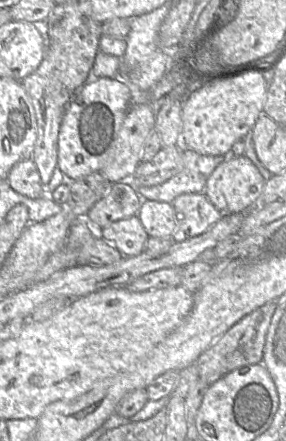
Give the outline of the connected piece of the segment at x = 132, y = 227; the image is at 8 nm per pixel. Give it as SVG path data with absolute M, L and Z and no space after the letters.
M138 215L112 222L103 227L101 233L102 238L113 244L124 257L137 256L142 253L149 237Z

